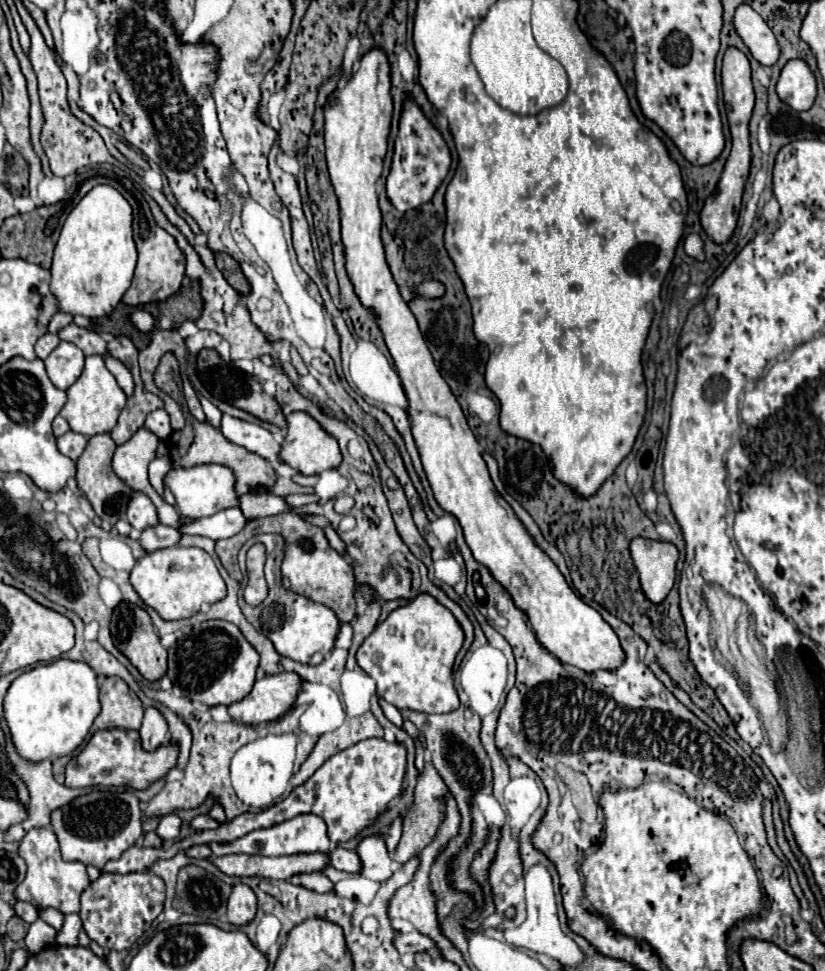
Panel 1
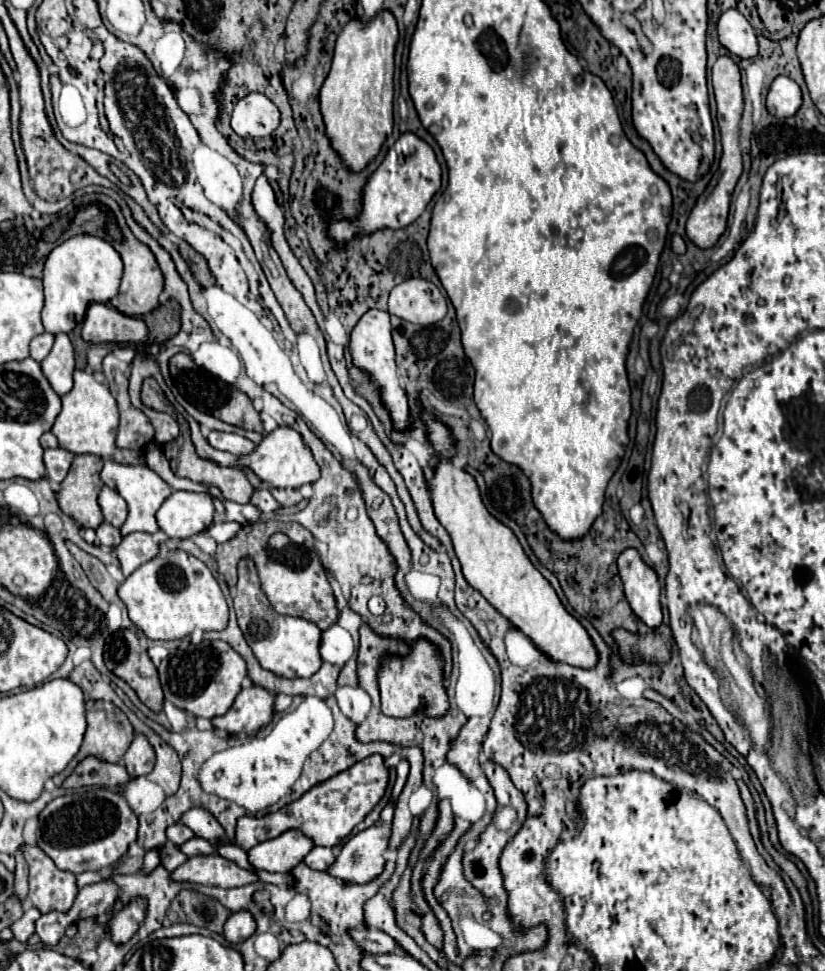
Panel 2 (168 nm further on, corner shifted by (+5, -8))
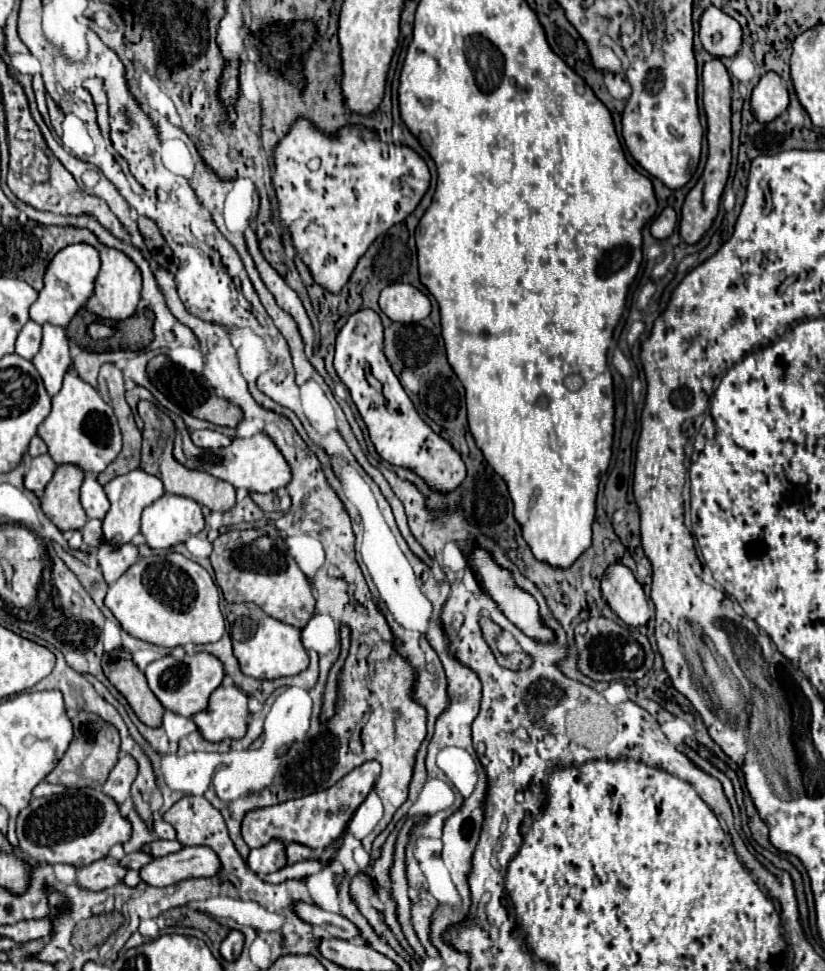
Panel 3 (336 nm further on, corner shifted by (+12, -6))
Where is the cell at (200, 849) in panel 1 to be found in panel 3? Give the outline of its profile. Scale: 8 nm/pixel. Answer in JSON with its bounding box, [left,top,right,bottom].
[120,851,152,869]

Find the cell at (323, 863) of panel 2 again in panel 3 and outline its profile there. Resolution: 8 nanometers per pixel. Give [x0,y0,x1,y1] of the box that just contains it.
[286,843,312,865]

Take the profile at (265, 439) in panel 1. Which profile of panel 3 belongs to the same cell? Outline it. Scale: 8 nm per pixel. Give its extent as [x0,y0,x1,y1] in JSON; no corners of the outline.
[190,431,232,449]

